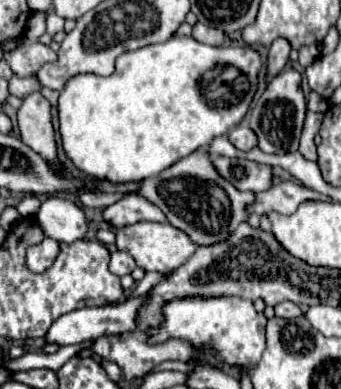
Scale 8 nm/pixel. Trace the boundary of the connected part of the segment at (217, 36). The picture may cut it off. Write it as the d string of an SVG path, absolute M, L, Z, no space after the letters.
M200 22L194 26L192 36L194 36L198 42L208 44L208 46L222 46L222 44L224 44L224 38L226 38L226 34L224 34L222 30L210 28L210 26L200 24Z

